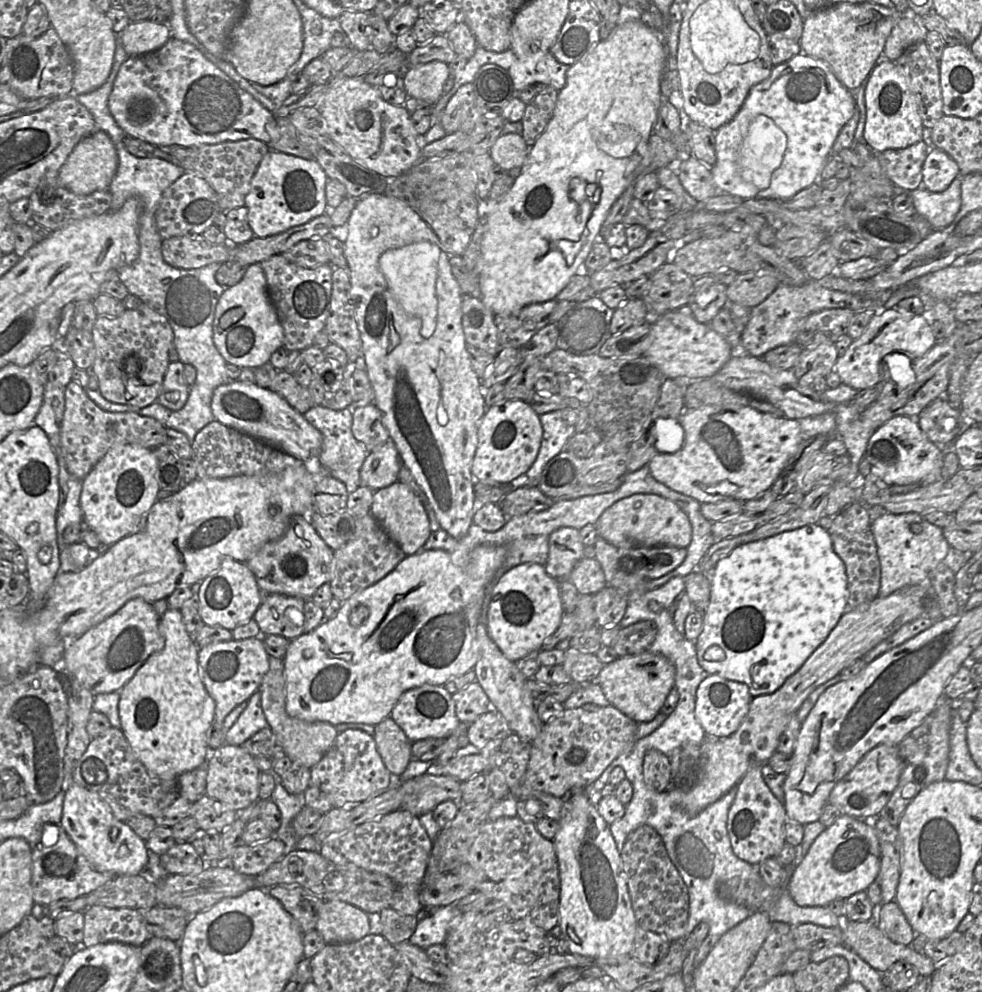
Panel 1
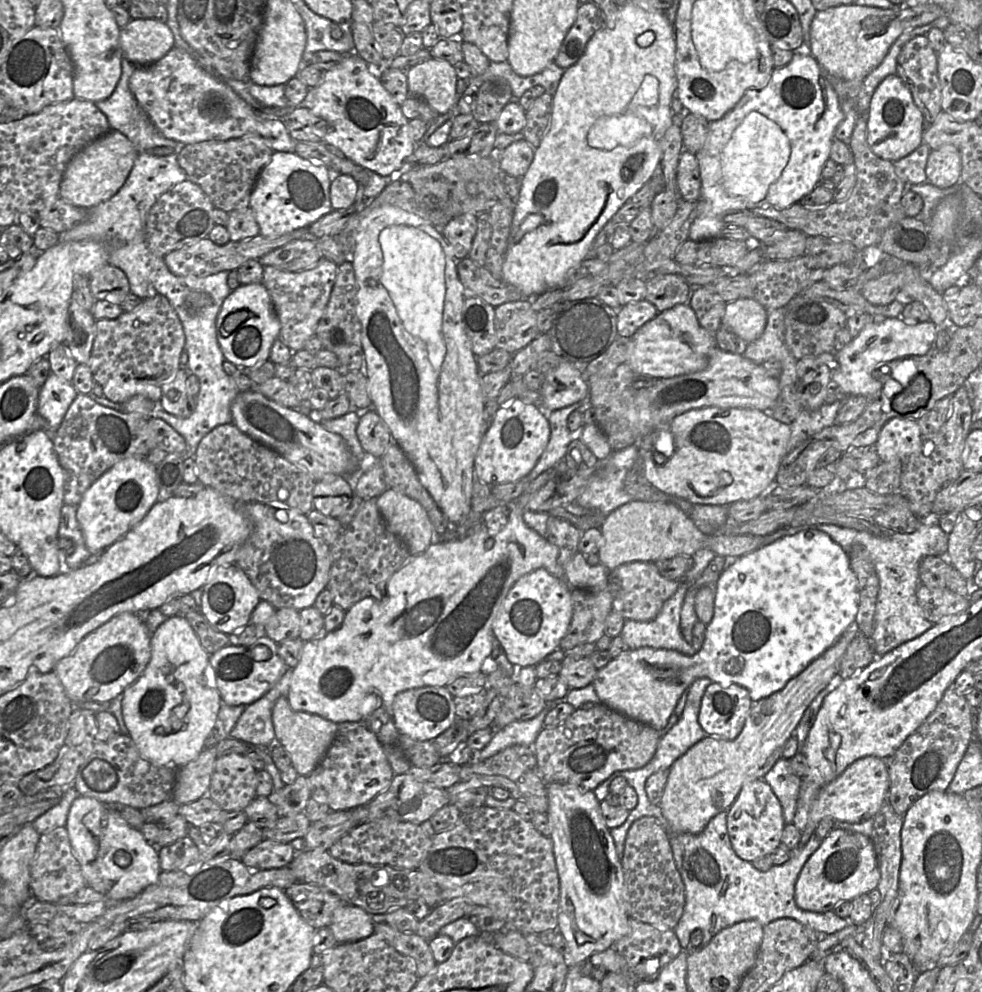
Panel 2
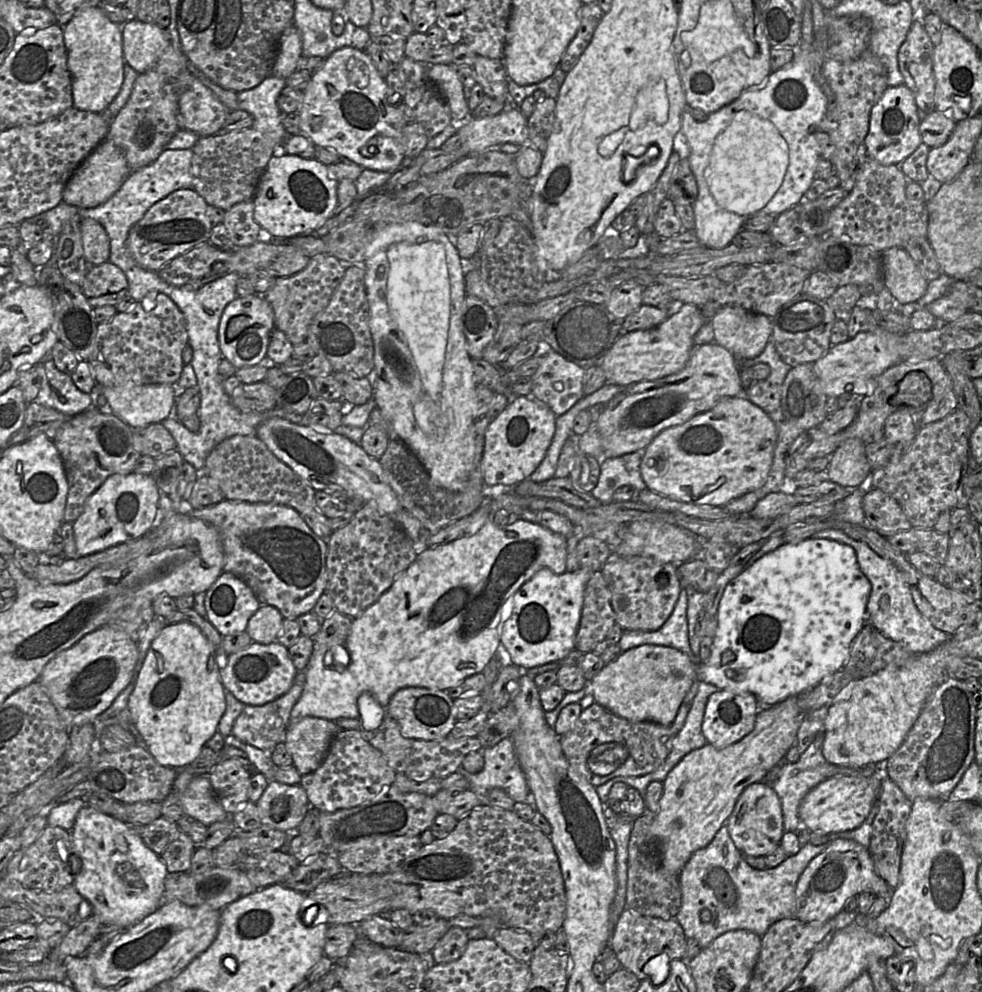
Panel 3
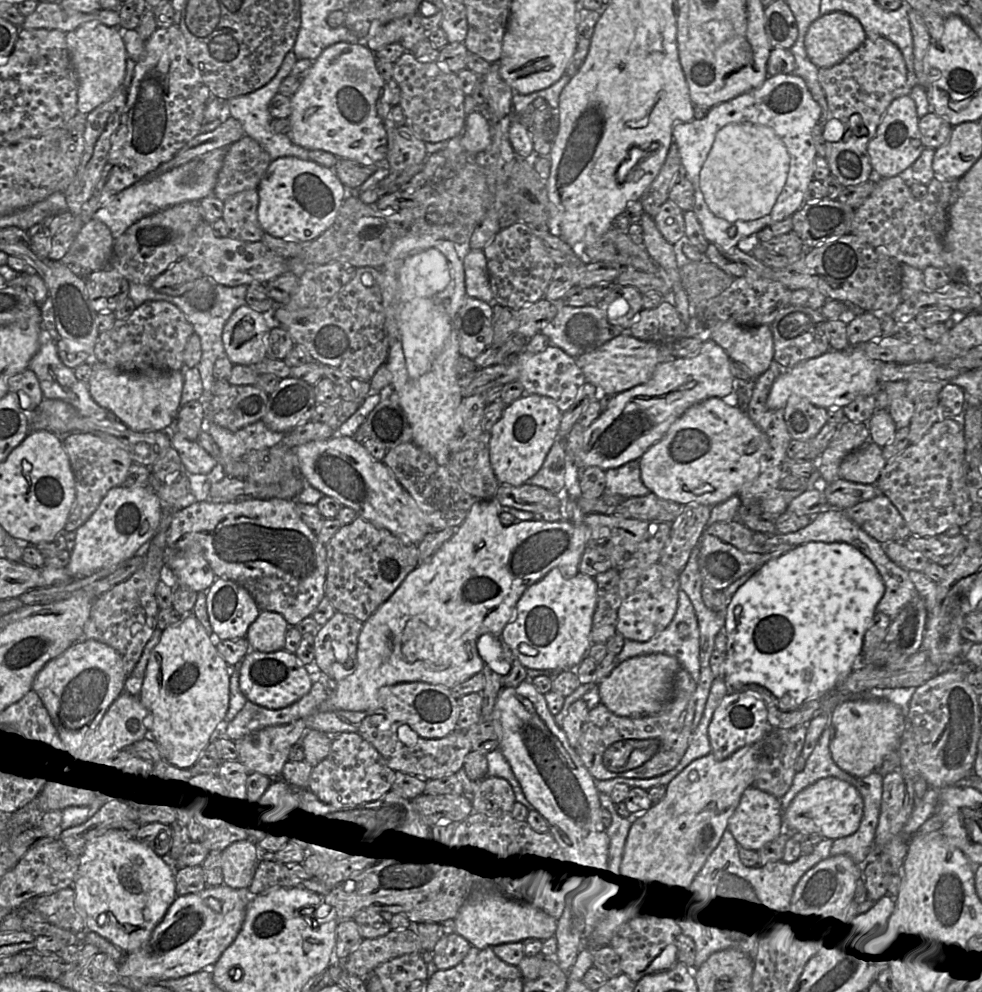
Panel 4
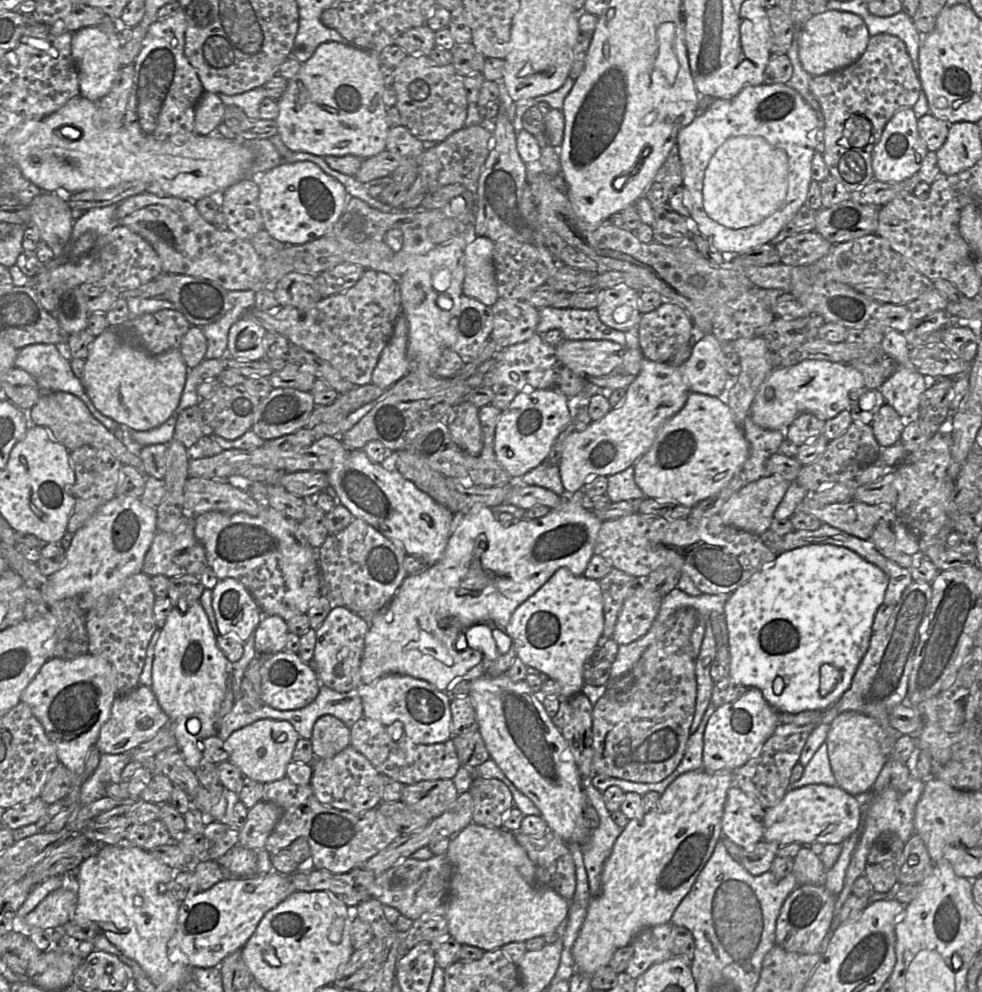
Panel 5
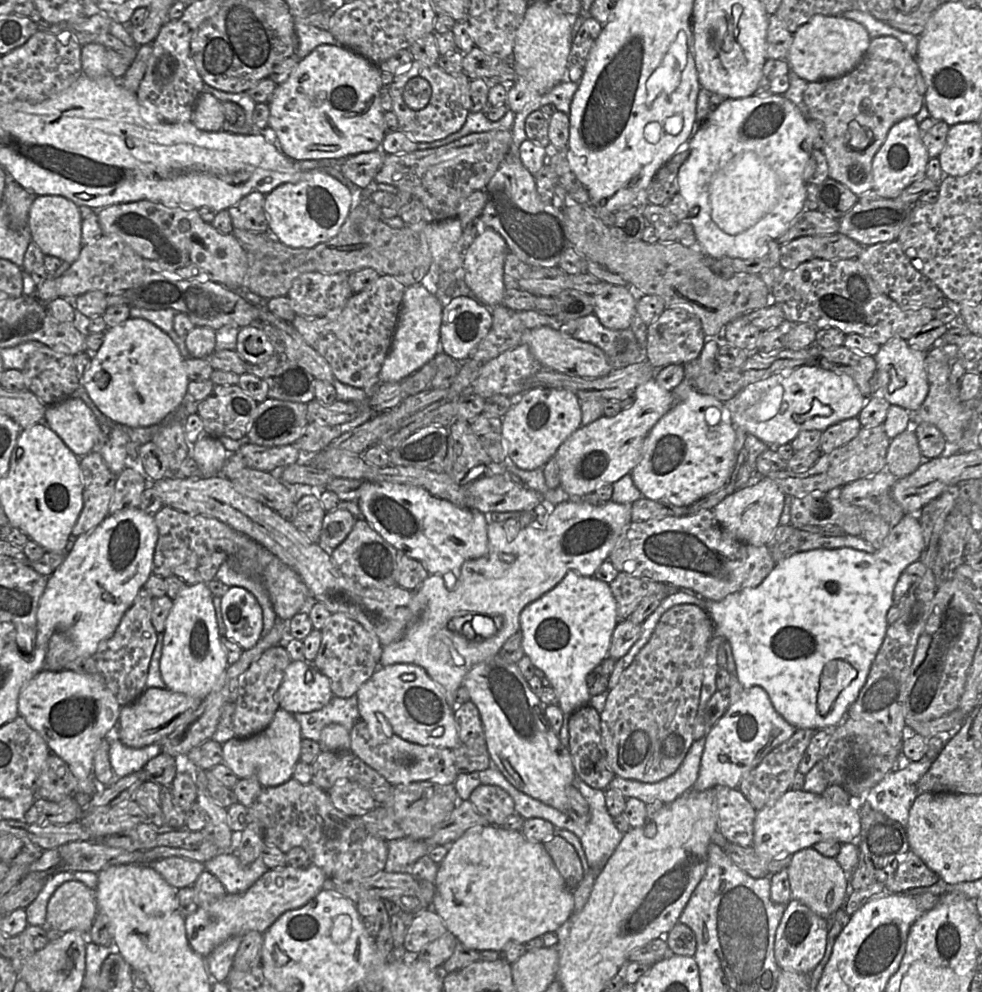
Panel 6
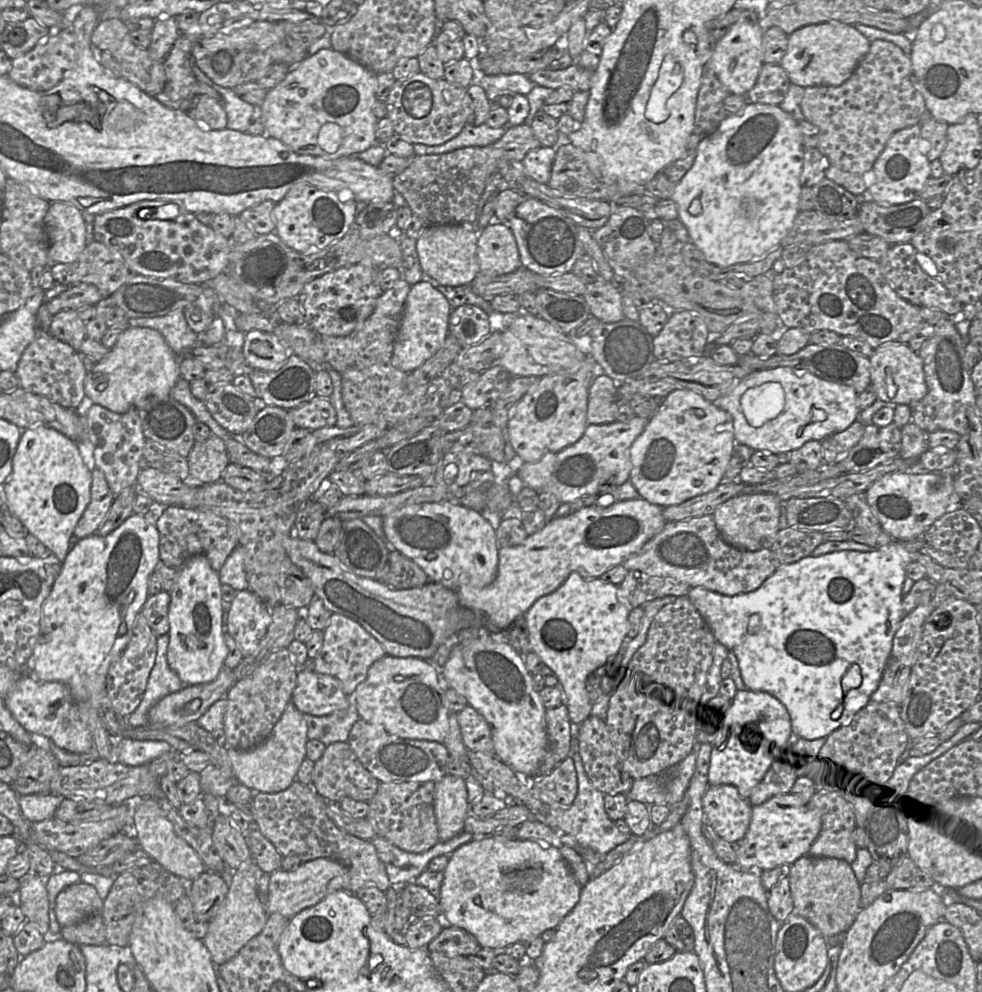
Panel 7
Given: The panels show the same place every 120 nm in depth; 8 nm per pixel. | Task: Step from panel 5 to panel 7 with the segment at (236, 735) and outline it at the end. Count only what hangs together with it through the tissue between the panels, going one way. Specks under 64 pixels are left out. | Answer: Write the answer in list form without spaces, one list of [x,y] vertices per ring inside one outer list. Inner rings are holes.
[[[290,700],[264,742],[249,750],[227,749],[235,780],[252,791],[277,793],[287,789],[296,780],[297,771],[306,758],[308,740],[303,713]]]

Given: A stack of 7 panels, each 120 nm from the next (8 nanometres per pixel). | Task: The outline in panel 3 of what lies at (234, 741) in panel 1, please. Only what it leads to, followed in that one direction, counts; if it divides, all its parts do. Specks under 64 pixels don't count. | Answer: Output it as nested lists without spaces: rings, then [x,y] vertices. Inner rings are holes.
[[[298,671],[292,687],[284,695],[262,706],[245,705],[233,724],[231,734],[240,741],[265,752],[270,752],[277,744],[284,743],[286,730],[290,725],[290,714],[302,694],[305,679],[305,673]]]

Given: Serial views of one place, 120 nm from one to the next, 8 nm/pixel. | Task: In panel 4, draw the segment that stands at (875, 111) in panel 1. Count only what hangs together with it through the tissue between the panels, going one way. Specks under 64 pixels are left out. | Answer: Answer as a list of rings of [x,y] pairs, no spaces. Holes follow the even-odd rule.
[[[910,95],[892,101],[882,117],[875,136],[868,144],[870,164],[875,177],[890,178],[908,170],[921,155],[925,146],[921,140],[916,104]]]

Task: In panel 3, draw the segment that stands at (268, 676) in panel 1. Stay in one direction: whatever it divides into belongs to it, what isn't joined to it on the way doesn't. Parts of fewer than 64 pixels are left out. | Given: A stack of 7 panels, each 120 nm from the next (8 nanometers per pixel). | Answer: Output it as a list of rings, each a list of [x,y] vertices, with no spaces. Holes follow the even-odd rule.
[[[305,717],[289,725],[284,744],[301,776],[319,768],[338,732],[334,721],[316,717]]]

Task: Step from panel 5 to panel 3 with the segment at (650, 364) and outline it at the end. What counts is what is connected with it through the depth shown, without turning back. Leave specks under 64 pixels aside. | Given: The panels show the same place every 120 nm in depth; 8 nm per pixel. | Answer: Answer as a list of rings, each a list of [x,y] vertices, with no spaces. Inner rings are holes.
[[[715,342],[694,347],[686,366],[679,372],[654,381],[641,381],[614,396],[596,423],[602,438],[606,458],[615,458],[643,451],[663,430],[682,424],[693,416],[712,409],[723,397],[743,395],[739,361],[726,348]]]

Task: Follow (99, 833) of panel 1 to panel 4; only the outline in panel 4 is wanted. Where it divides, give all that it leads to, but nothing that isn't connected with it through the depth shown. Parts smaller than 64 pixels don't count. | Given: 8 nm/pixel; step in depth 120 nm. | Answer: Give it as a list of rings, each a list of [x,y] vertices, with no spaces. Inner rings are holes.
[[[108,829],[87,844],[72,887],[75,891],[75,907],[83,918],[85,931],[100,934],[123,953],[135,951],[150,939],[154,928],[178,896],[172,865],[147,845],[117,829]]]

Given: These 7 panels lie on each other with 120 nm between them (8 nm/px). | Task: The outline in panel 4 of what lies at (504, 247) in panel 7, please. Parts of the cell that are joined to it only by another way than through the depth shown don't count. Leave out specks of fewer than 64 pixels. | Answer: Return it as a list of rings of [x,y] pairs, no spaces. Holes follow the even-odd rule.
[[[470,249],[463,259],[463,266],[467,296],[493,306],[496,302],[489,284],[487,261],[483,249]]]

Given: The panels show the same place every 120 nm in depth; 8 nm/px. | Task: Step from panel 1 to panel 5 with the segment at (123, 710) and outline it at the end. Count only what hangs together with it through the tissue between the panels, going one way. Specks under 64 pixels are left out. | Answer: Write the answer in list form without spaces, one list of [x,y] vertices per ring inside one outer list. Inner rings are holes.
[[[199,600],[190,604],[186,611],[180,611],[177,607],[172,609],[155,645],[151,689],[169,718],[168,726],[177,740],[177,749],[184,763],[192,770],[203,758],[201,742],[217,733],[214,716],[230,687],[231,665],[217,644],[209,618]],[[191,717],[201,722],[197,735],[189,733],[186,728],[186,721]]]

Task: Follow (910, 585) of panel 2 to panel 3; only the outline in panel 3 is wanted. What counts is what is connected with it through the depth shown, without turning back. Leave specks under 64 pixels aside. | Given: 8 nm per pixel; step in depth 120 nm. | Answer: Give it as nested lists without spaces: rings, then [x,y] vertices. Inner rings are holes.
[[[834,529],[823,530],[813,537],[842,543],[855,550],[858,565],[871,583],[871,593],[867,602],[867,622],[883,636],[900,643],[912,654],[930,652],[952,637],[951,634],[935,628],[921,614],[901,572],[891,562],[880,557],[865,542],[852,539],[844,532]]]

